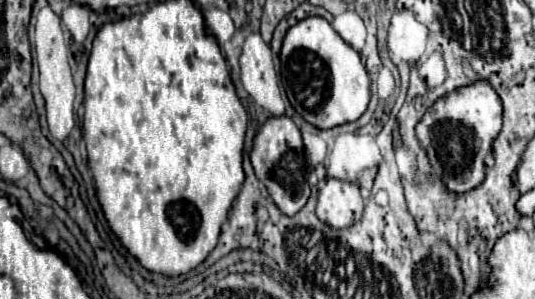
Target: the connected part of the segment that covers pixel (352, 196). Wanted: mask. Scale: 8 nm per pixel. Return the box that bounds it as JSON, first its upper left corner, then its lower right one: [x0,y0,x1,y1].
[316,178,364,228]

